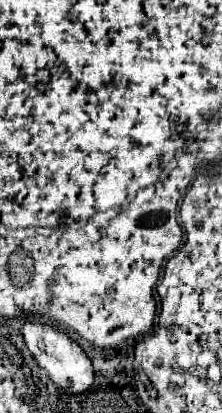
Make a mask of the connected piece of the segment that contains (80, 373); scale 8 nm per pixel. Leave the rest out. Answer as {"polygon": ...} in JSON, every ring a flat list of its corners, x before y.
{"polygon":[[27,322,23,326,23,338,27,348,31,350,31,354,35,356,35,360,39,362,41,368,47,370,49,378,63,390,67,390,69,394,83,394,91,388,93,384,93,366,91,360,87,358,87,354,83,352,83,348,71,340,63,330,51,328,51,326,43,326,43,324,31,324]]}

